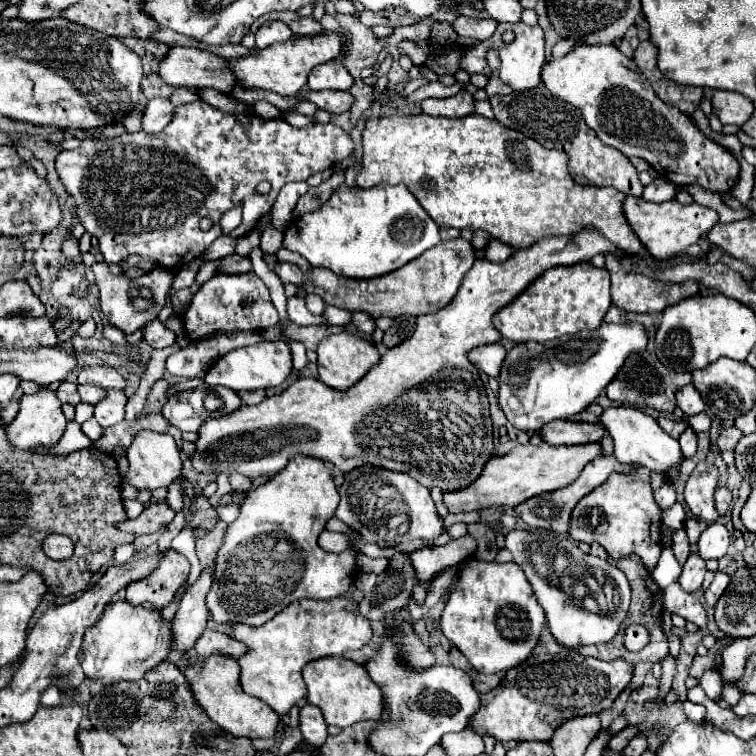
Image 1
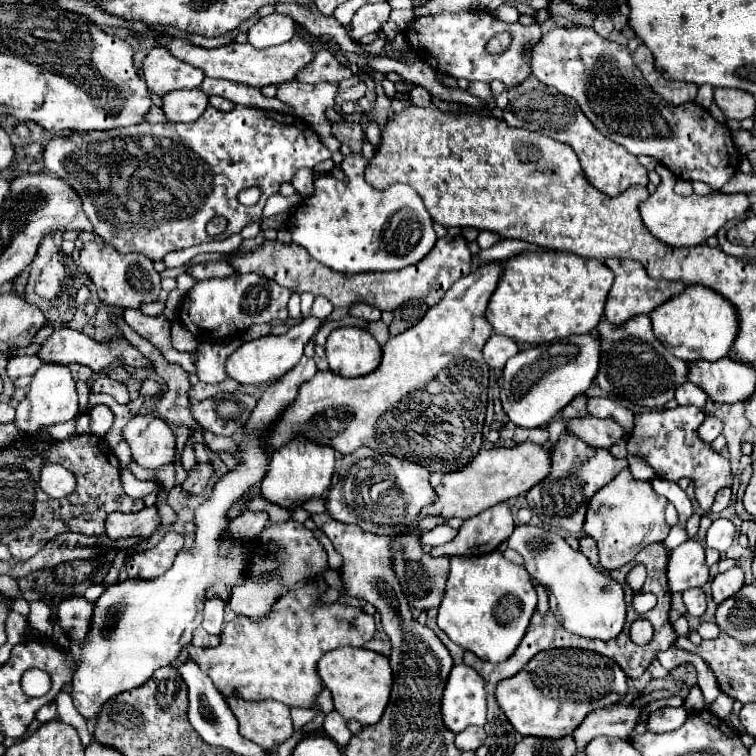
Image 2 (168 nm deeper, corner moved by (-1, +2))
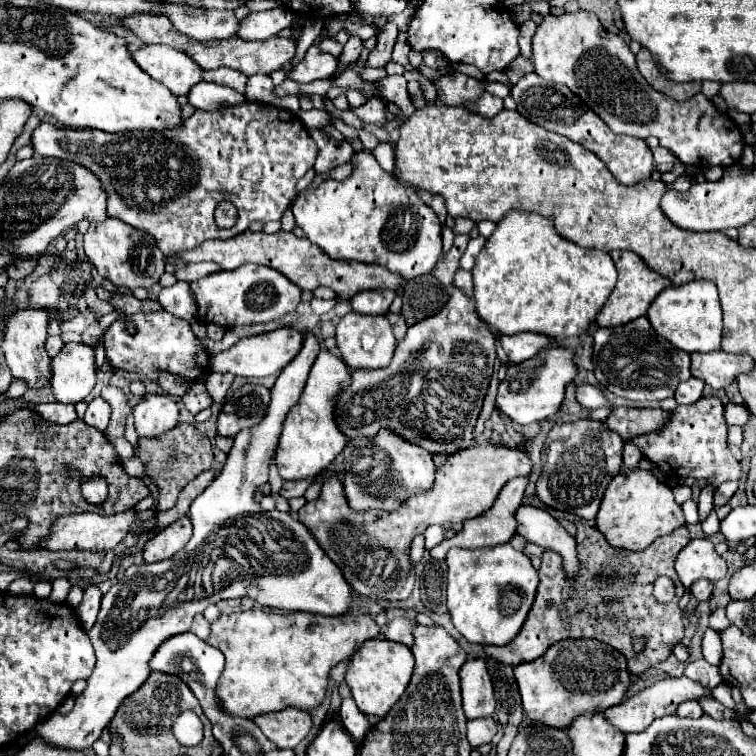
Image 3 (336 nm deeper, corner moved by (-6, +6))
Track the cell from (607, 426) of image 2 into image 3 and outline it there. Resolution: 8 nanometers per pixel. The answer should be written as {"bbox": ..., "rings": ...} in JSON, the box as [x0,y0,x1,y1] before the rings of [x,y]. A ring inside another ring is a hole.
{"bbox":[604,408,670,440],"rings":[[[612,408],[612,414],[604,420],[604,426],[624,440],[632,440],[660,428],[668,418],[670,412],[662,408]]]}

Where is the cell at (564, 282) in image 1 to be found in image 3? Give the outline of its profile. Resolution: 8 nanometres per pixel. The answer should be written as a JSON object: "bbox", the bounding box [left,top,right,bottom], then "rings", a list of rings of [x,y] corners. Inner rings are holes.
{"bbox":[472,212,616,340],"rings":[[[510,212],[502,222],[498,222],[498,228],[488,238],[482,254],[478,254],[476,258],[472,276],[476,310],[494,332],[536,332],[552,340],[562,340],[588,332],[616,286],[616,266],[610,254],[570,244],[568,240],[558,236],[548,218],[526,212]]]}

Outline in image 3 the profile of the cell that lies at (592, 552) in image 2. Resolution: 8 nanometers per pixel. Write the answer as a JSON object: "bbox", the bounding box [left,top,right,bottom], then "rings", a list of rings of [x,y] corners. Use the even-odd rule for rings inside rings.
{"bbox":[484,524,690,676],"rings":[[[576,524],[578,534],[578,552],[582,556],[582,578],[578,578],[578,586],[570,590],[566,580],[562,578],[562,568],[556,554],[542,554],[542,568],[538,594],[534,598],[534,606],[530,610],[530,618],[526,618],[526,626],[522,626],[522,634],[508,646],[484,646],[484,652],[510,666],[518,666],[524,662],[532,662],[540,658],[552,644],[566,638],[594,638],[606,642],[628,658],[630,674],[642,676],[648,668],[662,664],[672,646],[684,638],[682,610],[678,608],[678,600],[684,594],[684,586],[678,582],[674,574],[674,558],[678,552],[690,542],[688,528],[682,526],[668,536],[656,538],[646,550],[640,554],[626,554],[626,550],[610,550],[602,532],[596,526]],[[658,576],[668,576],[676,584],[676,598],[668,604],[658,604],[652,596],[652,584]],[[582,596],[586,596],[586,604]],[[644,638],[644,652],[634,652],[632,640]]]}

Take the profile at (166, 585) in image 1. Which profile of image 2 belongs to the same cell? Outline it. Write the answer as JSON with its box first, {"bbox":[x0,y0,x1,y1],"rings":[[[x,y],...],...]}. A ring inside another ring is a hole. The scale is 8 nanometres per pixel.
{"bbox":[125,532,185,580],"rings":[[[169,532],[151,550],[143,550],[143,552],[131,554],[127,558],[127,564],[125,564],[129,578],[147,578],[147,580],[153,580],[153,578],[165,574],[165,570],[169,570],[173,566],[173,560],[181,552],[183,544],[185,544],[183,534]]]}

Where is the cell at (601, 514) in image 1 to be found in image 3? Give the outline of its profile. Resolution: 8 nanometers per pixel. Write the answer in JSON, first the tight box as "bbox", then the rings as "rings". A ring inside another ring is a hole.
{"bbox":[596,468,684,552],"rings":[[[640,468],[612,478],[596,514],[596,528],[604,534],[606,542],[612,548],[622,548],[628,552],[644,550],[656,538],[674,532],[678,526],[684,526],[684,516],[672,496],[672,490],[652,472]]]}

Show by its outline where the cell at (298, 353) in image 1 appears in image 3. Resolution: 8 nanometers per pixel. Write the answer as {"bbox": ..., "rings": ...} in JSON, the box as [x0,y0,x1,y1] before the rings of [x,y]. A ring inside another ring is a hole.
{"bbox":[276,352,350,482],"rings":[[[320,352],[310,370],[302,398],[284,420],[282,436],[276,450],[276,466],[282,480],[296,482],[304,478],[316,478],[324,470],[328,470],[334,458],[344,450],[348,438],[338,430],[334,422],[334,398],[338,396],[338,390],[348,384],[350,368],[342,362],[342,358],[336,358],[330,352]]]}

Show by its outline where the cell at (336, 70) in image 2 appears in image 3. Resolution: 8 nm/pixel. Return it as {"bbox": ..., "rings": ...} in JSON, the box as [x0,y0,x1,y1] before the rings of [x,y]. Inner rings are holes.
{"bbox":[288,44,338,84],"rings":[[[312,44],[306,56],[302,58],[302,62],[298,62],[294,70],[288,74],[288,78],[300,84],[306,84],[322,78],[332,78],[336,68],[338,68],[338,60],[332,54],[322,52],[316,44]]]}

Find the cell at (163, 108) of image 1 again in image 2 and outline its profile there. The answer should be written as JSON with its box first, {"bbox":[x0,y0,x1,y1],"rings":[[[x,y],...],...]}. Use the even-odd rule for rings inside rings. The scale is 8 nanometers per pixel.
{"bbox":[163,90,209,122],"rings":[[[175,90],[163,96],[163,112],[169,122],[193,122],[209,106],[209,96],[203,90]]]}

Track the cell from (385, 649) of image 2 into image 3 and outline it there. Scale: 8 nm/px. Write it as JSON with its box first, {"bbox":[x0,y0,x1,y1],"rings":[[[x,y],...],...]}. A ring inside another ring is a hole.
{"bbox":[382,618,414,646],"rings":[[[396,618],[392,620],[384,632],[382,632],[382,638],[386,640],[392,640],[392,642],[400,642],[400,644],[406,644],[406,646],[412,646],[412,638],[410,638],[410,628],[414,626],[414,620],[404,620],[404,618]]]}

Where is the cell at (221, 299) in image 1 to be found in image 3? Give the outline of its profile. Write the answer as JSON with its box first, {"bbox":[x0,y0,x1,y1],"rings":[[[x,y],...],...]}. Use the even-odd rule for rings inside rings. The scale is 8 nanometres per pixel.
{"bbox":[190,264,300,328],"rings":[[[246,264],[238,270],[222,270],[200,278],[190,284],[196,304],[198,304],[198,318],[204,324],[216,324],[222,328],[256,324],[256,322],[270,322],[280,318],[286,312],[296,310],[300,304],[300,288],[294,286],[284,274],[268,266],[254,266]]]}

